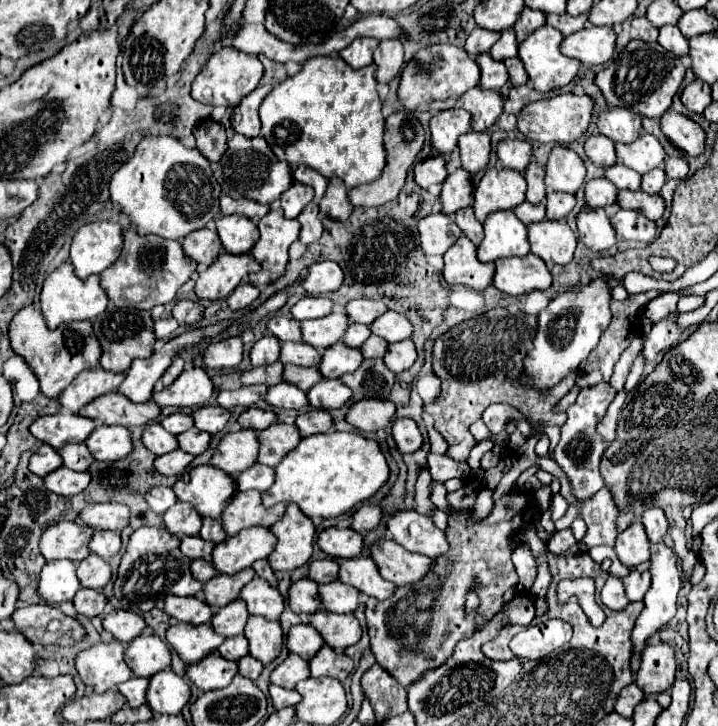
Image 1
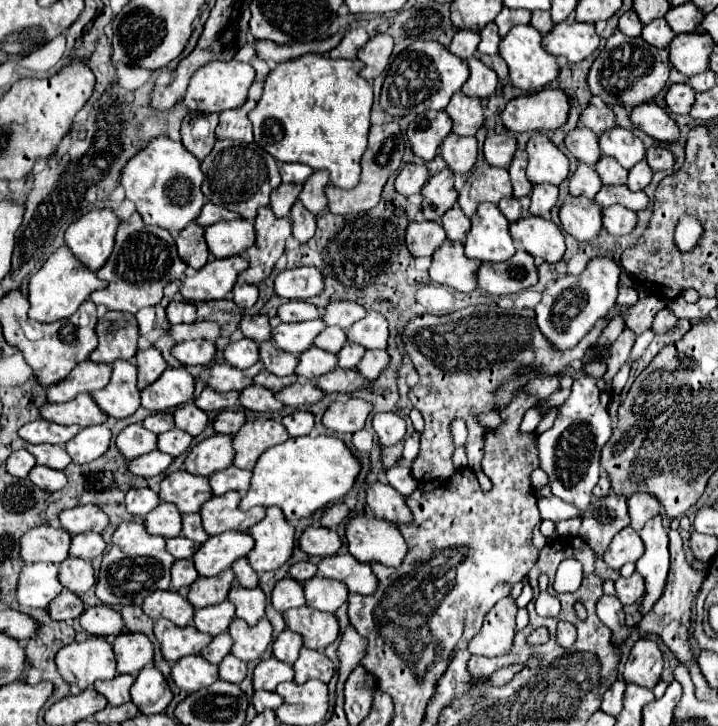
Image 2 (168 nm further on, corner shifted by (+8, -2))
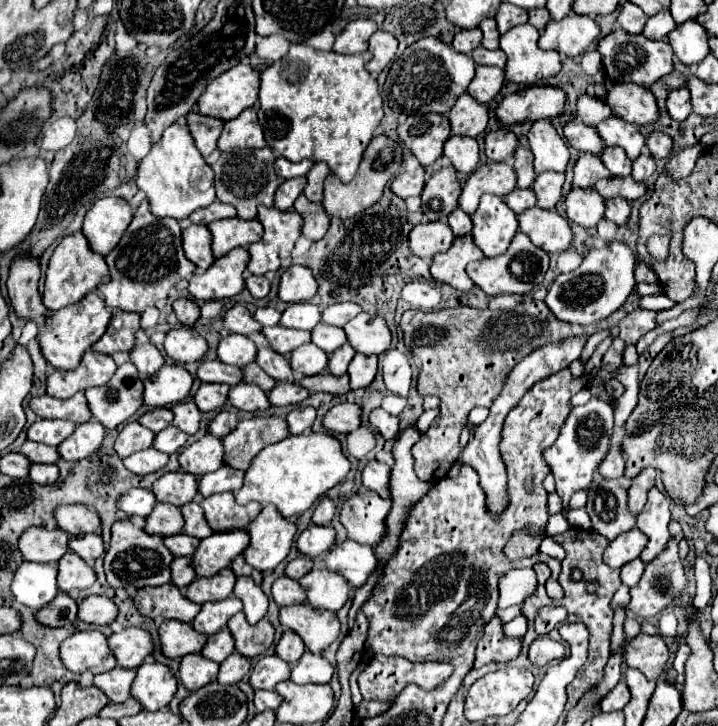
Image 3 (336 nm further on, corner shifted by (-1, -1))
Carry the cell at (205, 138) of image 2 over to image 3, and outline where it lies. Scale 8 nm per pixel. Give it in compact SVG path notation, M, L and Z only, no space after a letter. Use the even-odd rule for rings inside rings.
M189 112L187 122L189 122L191 136L195 140L195 146L203 156L209 156L213 150L217 150L217 140L223 130L223 120L203 116L199 112Z

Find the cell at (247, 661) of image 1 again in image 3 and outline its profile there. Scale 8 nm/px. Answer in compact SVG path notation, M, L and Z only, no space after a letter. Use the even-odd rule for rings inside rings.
M233 652L219 668L217 682L219 684L237 684L241 678L251 670L251 662L245 656L239 656L239 652Z

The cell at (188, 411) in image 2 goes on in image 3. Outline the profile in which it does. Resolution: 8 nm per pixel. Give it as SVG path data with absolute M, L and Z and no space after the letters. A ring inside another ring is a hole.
M193 400L175 404L175 406L171 406L171 410L173 410L173 414L175 414L173 426L177 426L179 430L183 430L183 432L189 434L189 436L199 430L199 424L201 424L201 410L197 408L197 404L195 404Z

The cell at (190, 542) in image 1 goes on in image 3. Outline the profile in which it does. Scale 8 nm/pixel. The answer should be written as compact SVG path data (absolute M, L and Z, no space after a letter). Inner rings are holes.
M175 534L175 536L167 536L163 538L165 546L173 552L173 556L193 556L195 548L199 546L199 540L187 534Z

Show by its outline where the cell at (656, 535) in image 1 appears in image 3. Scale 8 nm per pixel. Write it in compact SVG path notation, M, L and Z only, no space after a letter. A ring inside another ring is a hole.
M645 468L639 476L633 478L633 484L629 488L629 512L633 516L637 516L647 504L647 492L655 486L655 476L657 476L655 468Z

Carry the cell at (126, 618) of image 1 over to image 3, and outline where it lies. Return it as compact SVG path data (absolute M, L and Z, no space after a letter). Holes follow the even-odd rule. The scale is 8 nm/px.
M87 596L79 604L79 618L95 626L109 626L117 618L117 606L107 596Z

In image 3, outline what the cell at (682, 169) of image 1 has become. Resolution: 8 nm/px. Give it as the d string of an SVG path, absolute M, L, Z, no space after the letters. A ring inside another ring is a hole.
M651 132L649 140L647 140L647 148L653 158L661 160L661 158L667 158L673 154L673 140L671 140L671 136L667 136L663 132Z

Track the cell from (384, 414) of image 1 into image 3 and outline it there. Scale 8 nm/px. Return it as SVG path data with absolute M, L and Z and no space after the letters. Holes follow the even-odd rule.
M343 402L343 404L335 404L323 418L323 426L331 432L341 432L341 434L349 434L355 428L361 426L361 406L355 402Z

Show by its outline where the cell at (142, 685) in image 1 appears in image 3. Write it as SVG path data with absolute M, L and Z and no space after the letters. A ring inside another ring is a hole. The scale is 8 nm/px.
M113 668L111 672L95 676L93 684L107 694L107 698L115 704L129 700L131 698L131 684L135 678L135 670L123 670L123 668Z

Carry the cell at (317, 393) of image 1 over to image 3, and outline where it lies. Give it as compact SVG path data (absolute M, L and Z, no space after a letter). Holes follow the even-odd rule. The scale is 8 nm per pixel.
M277 384L269 392L269 400L273 406L289 406L289 404L301 404L309 396L307 388L301 384Z

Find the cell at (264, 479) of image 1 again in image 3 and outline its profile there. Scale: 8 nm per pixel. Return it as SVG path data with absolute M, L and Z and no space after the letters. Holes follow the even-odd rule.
M227 464L199 478L201 496L211 496L215 492L237 492L241 486L243 486L243 470L235 470Z

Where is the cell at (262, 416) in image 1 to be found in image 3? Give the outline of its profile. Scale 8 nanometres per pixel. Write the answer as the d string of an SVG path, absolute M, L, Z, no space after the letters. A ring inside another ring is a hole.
M219 412L219 414L209 422L209 432L211 432L213 436L217 436L217 438L223 438L223 436L227 436L229 432L233 432L233 430L237 428L237 424L239 424L237 414L233 414L233 412Z

